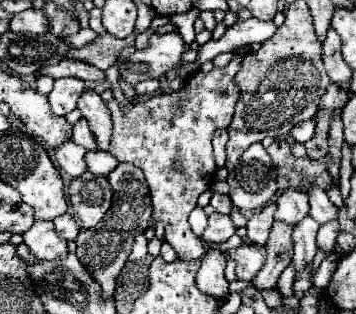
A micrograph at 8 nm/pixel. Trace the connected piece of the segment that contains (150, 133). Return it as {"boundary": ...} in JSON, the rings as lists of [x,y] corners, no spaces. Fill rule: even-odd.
{"boundary":[[[250,45],[234,51],[232,61],[226,67],[214,67],[212,71],[196,71],[184,87],[170,95],[158,95],[146,103],[136,103],[128,115],[120,113],[118,101],[110,101],[114,129],[110,149],[118,161],[134,163],[146,175],[152,199],[150,227],[158,221],[164,223],[165,241],[182,260],[200,259],[204,247],[188,225],[188,215],[196,207],[198,197],[210,189],[216,175],[216,163],[212,157],[212,135],[220,127],[228,127],[234,115],[234,105],[240,99],[240,89],[234,83],[236,73],[242,67],[244,55],[250,53]]]}

